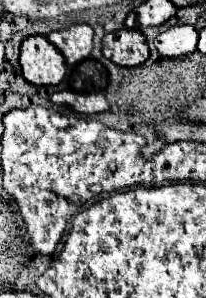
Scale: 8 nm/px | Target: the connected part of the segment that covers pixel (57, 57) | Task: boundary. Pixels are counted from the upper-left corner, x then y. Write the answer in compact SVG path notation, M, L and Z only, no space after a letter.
M41 34L23 40L19 62L25 80L37 86L59 84L65 76L65 58L61 58L61 52Z

